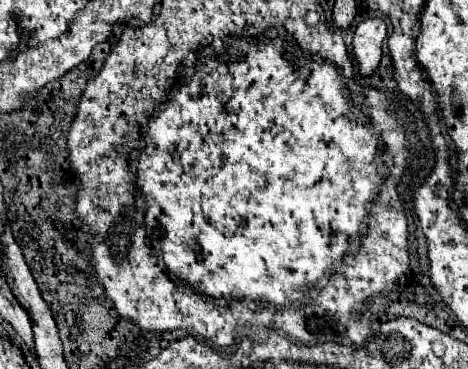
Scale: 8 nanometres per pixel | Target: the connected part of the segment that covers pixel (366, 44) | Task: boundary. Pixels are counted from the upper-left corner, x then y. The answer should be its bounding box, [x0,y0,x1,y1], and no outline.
[353,18,387,76]

